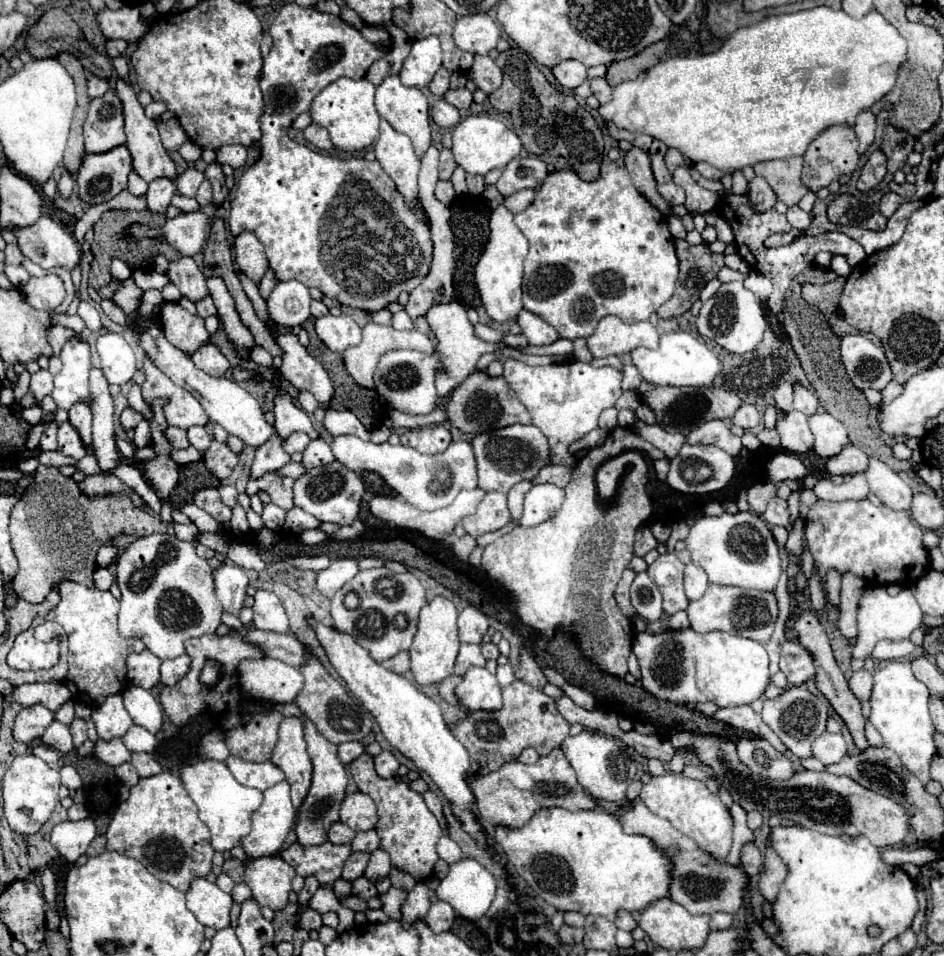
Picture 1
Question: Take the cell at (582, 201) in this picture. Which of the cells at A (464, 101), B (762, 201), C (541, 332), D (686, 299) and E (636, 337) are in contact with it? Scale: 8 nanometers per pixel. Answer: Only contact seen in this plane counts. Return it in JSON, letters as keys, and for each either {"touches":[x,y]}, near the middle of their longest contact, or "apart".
{"A":"apart","B":"apart","C":{"touches":[544,320]},"D":{"touches":[677,278]},"E":{"touches":[613,315]}}

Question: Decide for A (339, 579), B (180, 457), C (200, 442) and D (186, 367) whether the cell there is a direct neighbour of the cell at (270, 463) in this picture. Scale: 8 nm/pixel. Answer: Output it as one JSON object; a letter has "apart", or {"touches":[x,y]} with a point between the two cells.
{"A":"apart","B":"apart","C":"apart","D":{"touches":[266,441]}}

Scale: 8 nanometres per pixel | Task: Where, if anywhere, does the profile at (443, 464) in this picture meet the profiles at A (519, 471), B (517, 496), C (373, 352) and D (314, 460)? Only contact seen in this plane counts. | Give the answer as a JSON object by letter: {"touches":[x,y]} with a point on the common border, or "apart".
{"A":{"touches":[475,461]},"B":"apart","C":"apart","D":{"touches":[332,451]}}

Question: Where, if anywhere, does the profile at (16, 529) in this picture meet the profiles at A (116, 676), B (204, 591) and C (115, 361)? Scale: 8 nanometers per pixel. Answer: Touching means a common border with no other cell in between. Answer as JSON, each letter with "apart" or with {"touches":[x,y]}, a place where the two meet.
{"A":{"touches":[77,583]},"B":{"touches":[152,533]},"C":"apart"}

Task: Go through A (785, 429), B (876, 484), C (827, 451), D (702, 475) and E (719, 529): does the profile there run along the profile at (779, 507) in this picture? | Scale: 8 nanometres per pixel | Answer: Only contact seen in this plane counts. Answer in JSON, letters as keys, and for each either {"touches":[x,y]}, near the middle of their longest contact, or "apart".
{"A":"apart","B":"apart","C":"apart","D":"apart","E":{"touches":[766,521]}}

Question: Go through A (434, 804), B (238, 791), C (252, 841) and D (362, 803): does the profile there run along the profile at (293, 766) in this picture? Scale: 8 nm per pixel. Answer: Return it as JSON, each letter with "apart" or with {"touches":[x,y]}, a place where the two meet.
{"A":"apart","B":"apart","C":{"touches":[290,793]},"D":"apart"}

